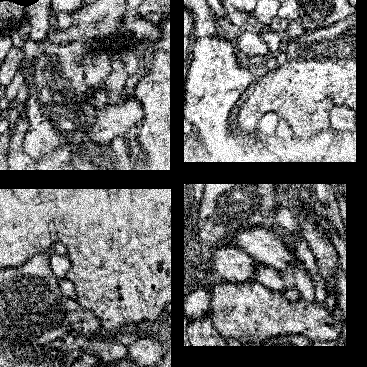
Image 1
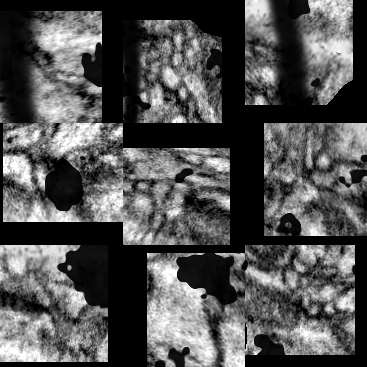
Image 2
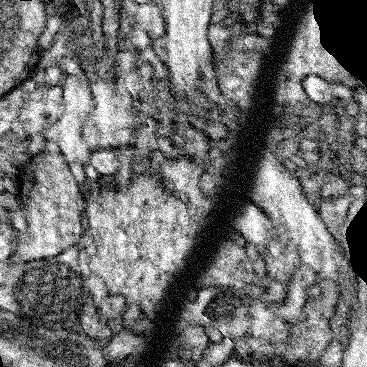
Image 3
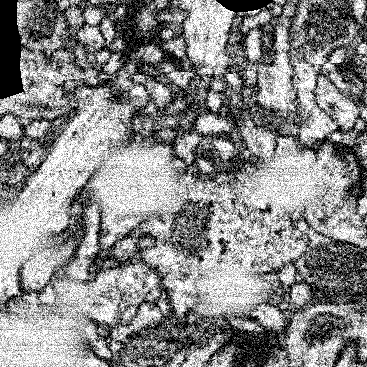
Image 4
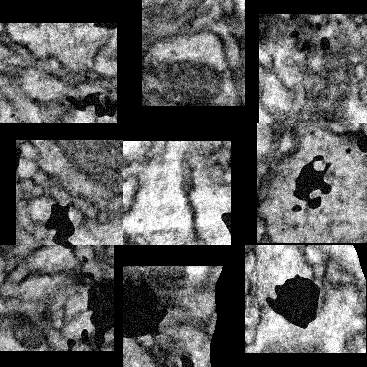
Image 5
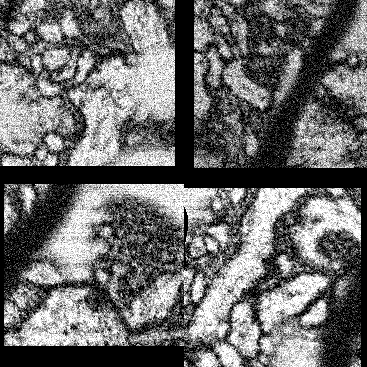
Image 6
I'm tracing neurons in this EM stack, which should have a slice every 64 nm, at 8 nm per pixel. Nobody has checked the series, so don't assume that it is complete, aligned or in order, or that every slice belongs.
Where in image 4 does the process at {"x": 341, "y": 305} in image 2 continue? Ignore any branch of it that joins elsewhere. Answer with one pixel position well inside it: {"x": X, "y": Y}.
{"x": 90, "y": 37}

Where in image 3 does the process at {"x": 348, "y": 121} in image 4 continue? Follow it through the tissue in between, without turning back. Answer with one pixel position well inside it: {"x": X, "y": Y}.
{"x": 45, "y": 107}

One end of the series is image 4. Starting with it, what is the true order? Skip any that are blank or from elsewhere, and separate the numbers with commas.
4, 3, 6, 1, 5, 2

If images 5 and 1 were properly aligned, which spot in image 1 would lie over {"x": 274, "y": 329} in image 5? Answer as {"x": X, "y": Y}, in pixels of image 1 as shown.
{"x": 38, "y": 274}

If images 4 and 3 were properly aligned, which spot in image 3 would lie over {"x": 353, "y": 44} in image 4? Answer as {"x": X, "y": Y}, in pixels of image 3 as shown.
{"x": 58, "y": 57}

